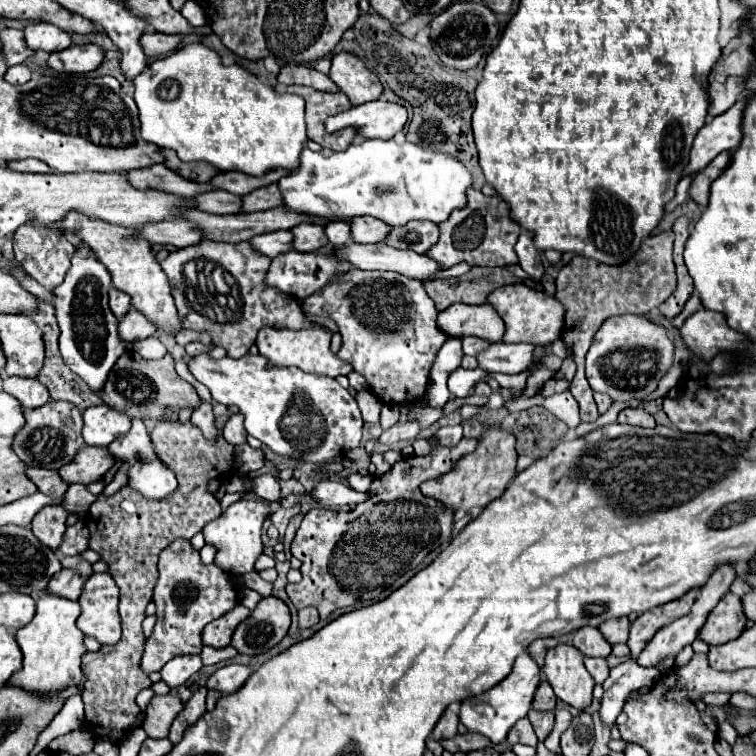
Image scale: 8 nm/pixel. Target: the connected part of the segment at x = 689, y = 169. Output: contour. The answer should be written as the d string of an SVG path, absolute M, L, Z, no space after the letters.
M739 97L739 101L723 115L713 117L709 123L705 123L693 143L691 159L683 171L683 177L699 173L705 165L709 165L719 153L729 151L733 153L741 143L741 115L745 109L745 97Z

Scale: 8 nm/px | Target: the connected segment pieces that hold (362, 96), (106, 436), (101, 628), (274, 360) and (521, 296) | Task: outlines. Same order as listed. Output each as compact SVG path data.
M347 51L333 55L329 77L339 91L349 97L351 105L375 101L383 91L377 75L373 75L357 55Z
M91 405L83 411L83 439L87 445L107 447L115 437L131 429L131 419L109 405Z
M93 573L79 597L81 615L77 627L95 637L101 645L115 645L121 639L119 619L119 589L109 573Z
M315 325L299 331L289 331L289 329L273 329L273 327L263 327L257 335L257 347L259 353L269 359L271 365L277 367L299 367L301 371L309 373L319 373L327 377L339 377L339 375L349 375L353 369L349 363L341 361L337 355L331 353L331 331L327 327Z
M525 283L503 285L489 295L489 303L505 321L505 343L533 343L533 345L551 345L559 339L563 331L563 305L543 291L537 291Z

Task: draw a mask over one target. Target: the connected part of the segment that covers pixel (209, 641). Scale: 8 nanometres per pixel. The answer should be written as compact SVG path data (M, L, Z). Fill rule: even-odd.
M237 605L235 609L231 609L229 613L225 613L223 617L219 617L217 621L211 621L201 635L203 645L213 647L213 649L223 649L231 643L231 635L235 631L235 627L249 615L251 611L243 605Z

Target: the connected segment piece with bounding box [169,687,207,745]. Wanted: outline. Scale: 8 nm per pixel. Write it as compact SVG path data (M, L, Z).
M199 687L193 697L185 703L183 711L175 717L173 725L171 725L171 733L169 733L169 741L175 745L181 741L183 737L183 731L187 727L191 727L203 713L205 713L205 695L207 695L207 689L205 687Z

